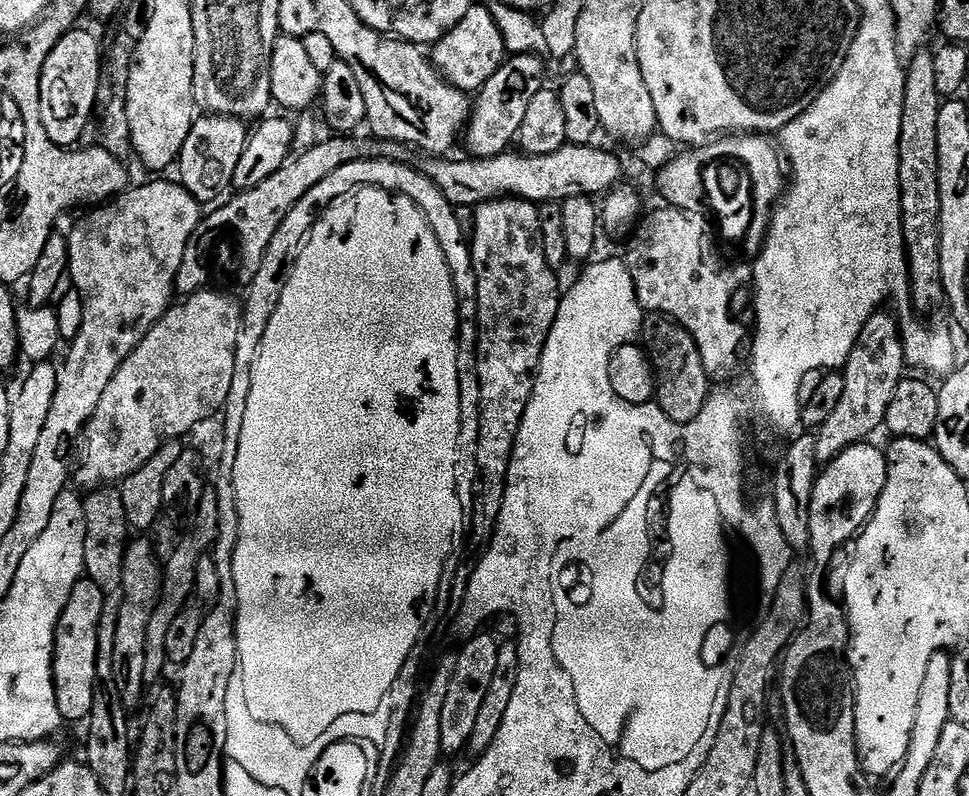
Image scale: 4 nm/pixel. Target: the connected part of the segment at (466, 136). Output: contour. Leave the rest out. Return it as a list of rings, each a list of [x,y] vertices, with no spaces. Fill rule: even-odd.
[[[531,54],[509,55],[500,65],[500,69],[483,84],[475,97],[474,107],[462,136],[462,144],[468,147],[469,157],[481,160],[509,151],[511,144],[508,143],[516,140],[518,130],[522,126],[526,102],[530,102],[530,98],[541,87],[540,75],[544,72],[544,63],[541,57]]]

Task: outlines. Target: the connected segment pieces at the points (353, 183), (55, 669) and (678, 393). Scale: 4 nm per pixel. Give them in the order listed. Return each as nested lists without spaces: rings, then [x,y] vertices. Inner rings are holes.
[[[355,160],[346,162],[347,168],[352,168],[356,176],[348,176],[348,184],[344,188],[353,192],[355,188],[381,188],[393,192],[396,196],[410,198],[416,204],[416,209],[426,218],[434,238],[438,238],[438,246],[442,246],[442,254],[448,263],[452,275],[452,285],[456,287],[456,302],[460,306],[460,319],[472,322],[476,319],[476,279],[472,273],[472,250],[466,239],[466,228],[460,225],[457,209],[442,194],[431,179],[409,164],[400,164],[396,160]]]
[[[82,578],[70,590],[54,625],[52,641],[52,685],[56,688],[56,705],[61,721],[87,721],[92,699],[98,691],[96,651],[100,633],[100,615],[104,609],[104,595],[94,581]]]
[[[648,314],[641,319],[638,340],[652,364],[652,375],[656,378],[655,407],[660,408],[678,426],[691,424],[710,395],[710,378],[706,374],[694,338],[690,338],[685,328],[668,317]]]

